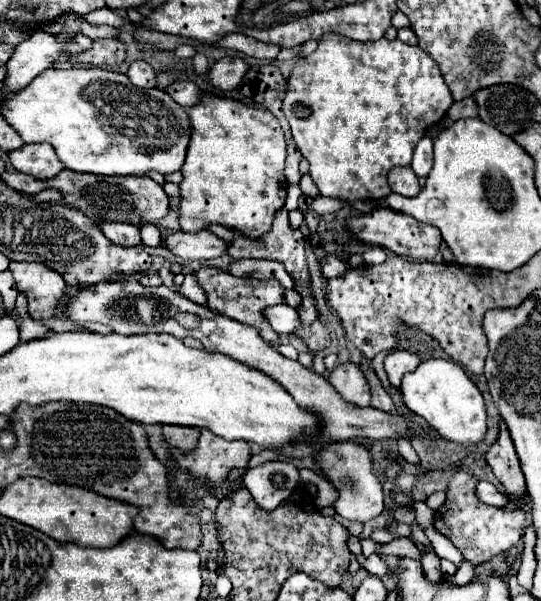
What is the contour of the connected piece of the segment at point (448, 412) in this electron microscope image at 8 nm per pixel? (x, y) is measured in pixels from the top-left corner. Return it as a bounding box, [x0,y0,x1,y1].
[400,359,486,445]

